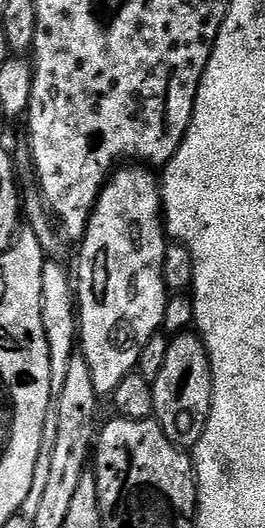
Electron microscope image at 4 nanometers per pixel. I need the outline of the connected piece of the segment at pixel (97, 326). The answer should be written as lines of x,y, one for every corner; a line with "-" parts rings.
124,164
119,167
104,183
102,192
98,196
96,206
92,209
92,215
88,217
88,227
82,241
79,243
80,259
76,262
76,274
74,272
74,293
78,307
78,350
86,360
90,368
90,376
94,382
97,395
110,396
126,376
136,370
138,360
142,356
142,348
146,348
146,340
154,336
163,327
166,304
170,297
169,291
165,289
162,278
162,262
164,248
166,245
166,231
162,221
162,207
160,205
160,183
157,175
151,169
140,164

